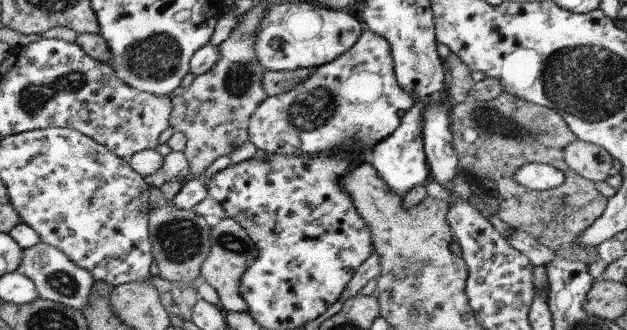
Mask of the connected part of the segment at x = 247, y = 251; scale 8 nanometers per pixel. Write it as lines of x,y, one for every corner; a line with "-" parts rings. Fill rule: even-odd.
227,216
219,219
209,232
209,252
199,268
200,281
209,284
218,296
218,307
226,312
245,312
247,307
239,294
239,280
245,268
257,258
257,249
247,233
235,220

